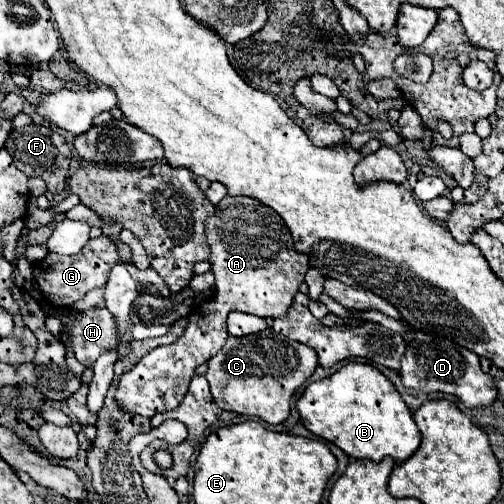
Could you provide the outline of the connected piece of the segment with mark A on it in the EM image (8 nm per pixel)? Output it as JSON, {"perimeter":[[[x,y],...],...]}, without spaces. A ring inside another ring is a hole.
{"perimeter":[[[225,196],[215,206],[215,214],[205,222],[205,236],[207,236],[207,242],[211,248],[209,262],[211,262],[211,272],[215,274],[215,296],[213,296],[213,300],[207,298],[201,304],[193,306],[193,310],[187,316],[187,328],[185,328],[183,336],[179,336],[171,346],[151,350],[131,370],[127,370],[121,376],[121,380],[117,384],[115,400],[123,412],[135,412],[135,414],[151,418],[157,412],[167,412],[167,410],[177,408],[179,402],[183,400],[183,396],[187,394],[187,388],[195,374],[195,368],[199,364],[207,362],[213,354],[217,354],[219,348],[223,348],[225,338],[227,338],[225,320],[231,310],[249,312],[249,314],[255,314],[261,318],[267,318],[267,316],[279,318],[279,316],[287,314],[289,306],[293,304],[295,294],[299,292],[299,284],[303,282],[303,276],[309,268],[309,260],[307,260],[307,256],[295,252],[289,228],[283,224],[283,220],[275,212],[271,212],[271,208],[259,204],[257,200],[251,200],[251,198]]]}

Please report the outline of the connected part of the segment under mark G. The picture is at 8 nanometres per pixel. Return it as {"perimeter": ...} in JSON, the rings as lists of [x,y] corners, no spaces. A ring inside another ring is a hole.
{"perimeter":[[[101,236],[101,238],[89,240],[85,244],[85,248],[81,252],[73,254],[73,256],[63,256],[63,254],[49,252],[41,262],[33,264],[33,282],[37,282],[41,294],[45,296],[45,300],[53,308],[63,310],[63,308],[73,306],[77,300],[81,300],[89,290],[105,286],[105,282],[109,278],[111,264],[115,264],[115,260],[119,260],[117,246],[109,238]]]}

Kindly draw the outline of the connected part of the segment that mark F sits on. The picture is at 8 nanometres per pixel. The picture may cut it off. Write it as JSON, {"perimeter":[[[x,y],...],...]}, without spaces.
{"perimeter":[[[29,124],[23,128],[13,128],[7,142],[5,142],[5,150],[11,154],[11,158],[15,160],[15,166],[25,176],[43,178],[47,184],[47,190],[51,194],[61,194],[65,190],[65,180],[67,180],[72,152],[61,134],[57,134],[49,126],[41,126],[41,124]]]}

